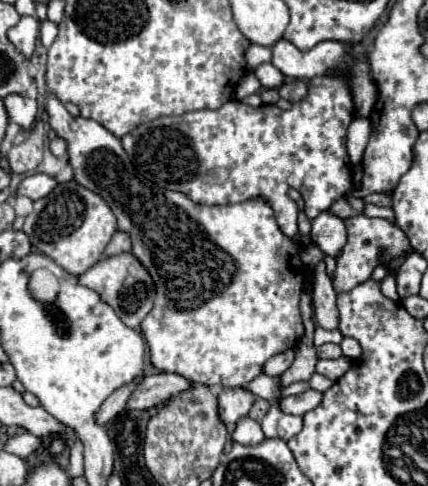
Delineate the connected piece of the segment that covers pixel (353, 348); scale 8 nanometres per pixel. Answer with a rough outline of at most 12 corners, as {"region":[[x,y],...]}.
{"region":[[346,337],[340,347],[346,357],[360,357],[360,343]]}

